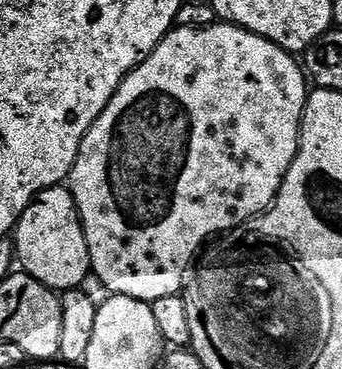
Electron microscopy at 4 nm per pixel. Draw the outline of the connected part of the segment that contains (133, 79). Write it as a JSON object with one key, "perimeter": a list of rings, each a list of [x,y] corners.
{"perimeter":[[[218,23],[206,29],[170,29],[153,54],[125,76],[111,103],[107,103],[99,119],[95,119],[79,147],[79,155],[67,178],[67,187],[73,193],[87,239],[92,276],[97,276],[109,288],[108,292],[118,297],[152,303],[167,295],[180,294],[186,274],[185,262],[190,260],[189,253],[193,252],[198,242],[205,245],[218,235],[227,234],[260,213],[266,213],[273,206],[273,200],[277,198],[277,192],[281,190],[283,179],[301,146],[301,120],[305,118],[307,100],[305,81],[307,85],[307,74],[294,54],[280,49],[266,37],[240,29],[237,25]]]}

